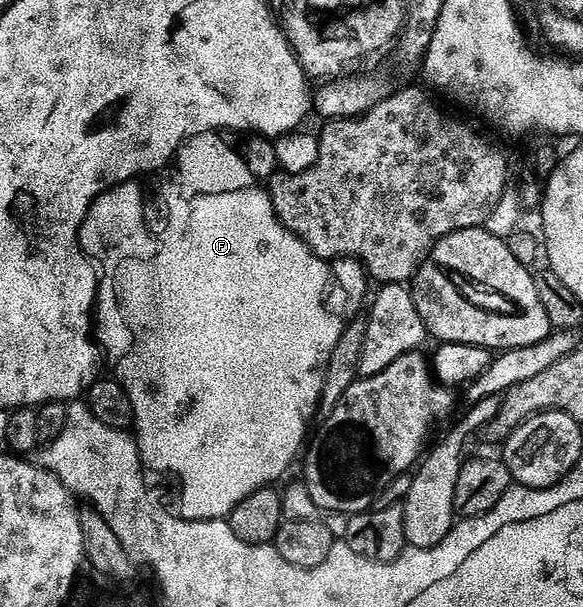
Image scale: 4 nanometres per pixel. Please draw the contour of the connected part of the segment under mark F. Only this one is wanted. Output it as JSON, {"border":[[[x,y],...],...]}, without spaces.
{"border":[[[172,164],[166,172],[168,176],[162,182],[162,200],[154,200],[154,204],[158,204],[158,212],[154,212],[154,204],[150,204],[150,200],[142,200],[142,188],[134,188],[134,184],[119,188],[110,196],[98,200],[98,208],[90,212],[90,220],[86,220],[86,228],[82,231],[82,244],[86,244],[90,252],[106,256],[106,288],[102,288],[102,340],[106,340],[104,356],[110,359],[114,367],[113,379],[121,382],[132,402],[132,428],[143,464],[151,473],[154,471],[158,476],[174,479],[178,487],[176,511],[182,518],[221,520],[229,517],[231,510],[254,491],[277,485],[277,480],[289,470],[290,463],[297,456],[299,459],[311,431],[310,419],[314,411],[319,411],[322,403],[326,367],[332,358],[332,350],[336,350],[336,342],[340,342],[344,324],[322,305],[326,283],[332,280],[327,261],[319,258],[295,232],[289,232],[280,223],[269,191],[262,189],[261,192],[261,187],[255,183],[250,188],[224,192],[217,188],[212,192],[190,194],[182,186],[182,176],[172,168]]]}

